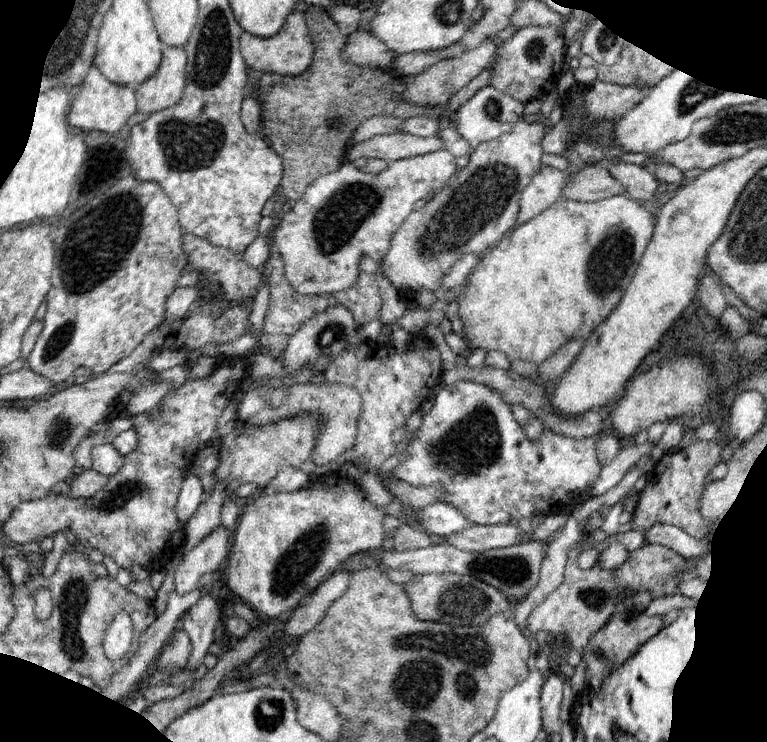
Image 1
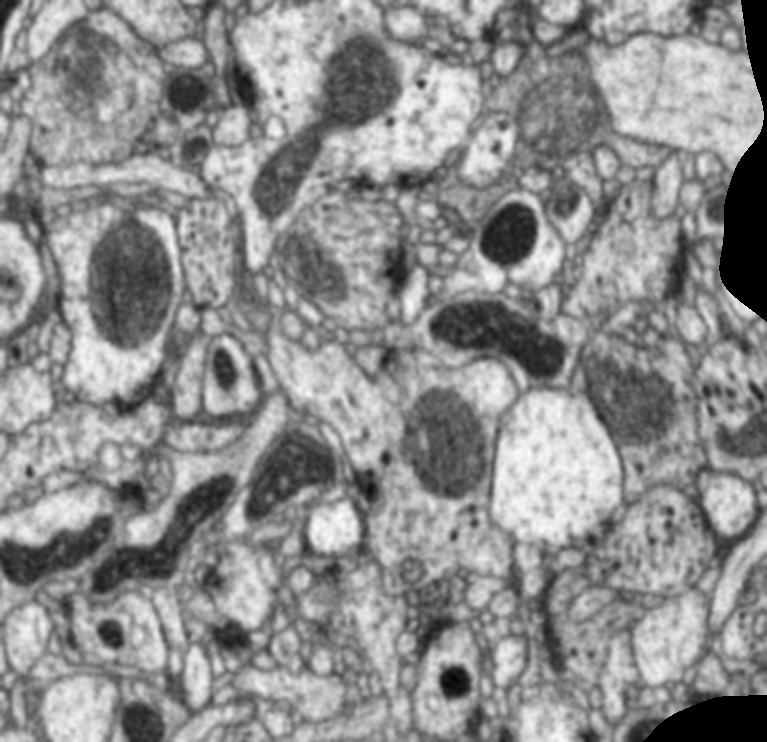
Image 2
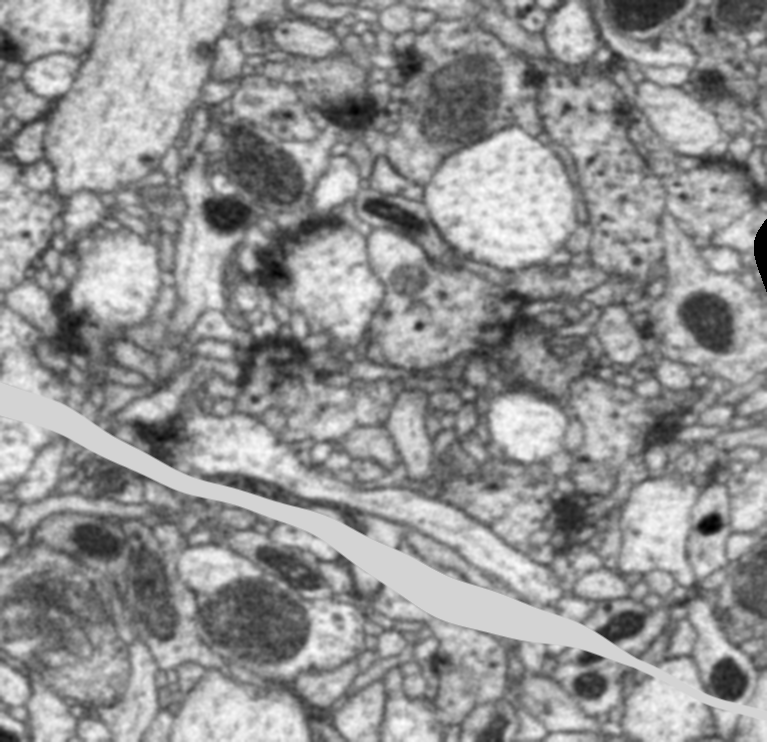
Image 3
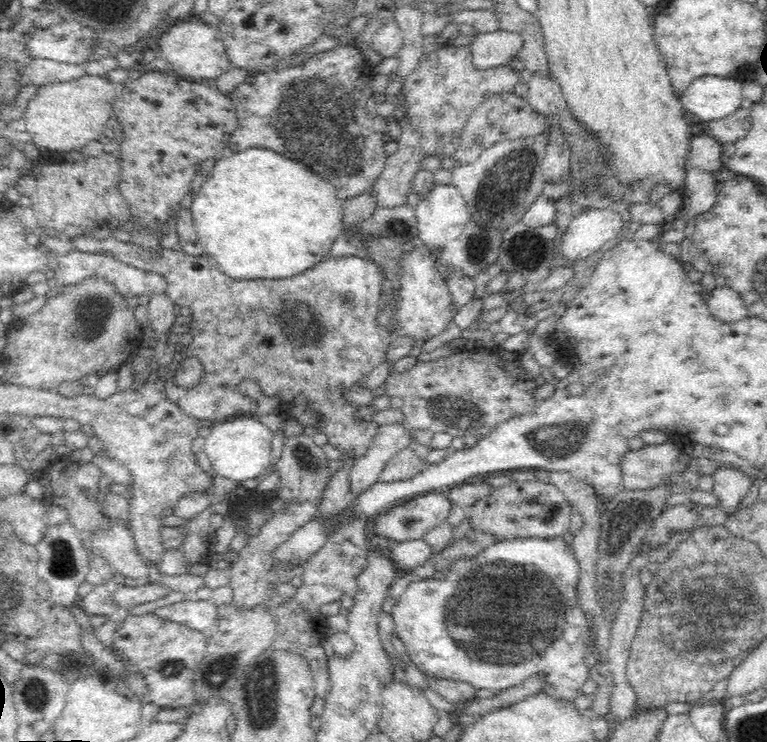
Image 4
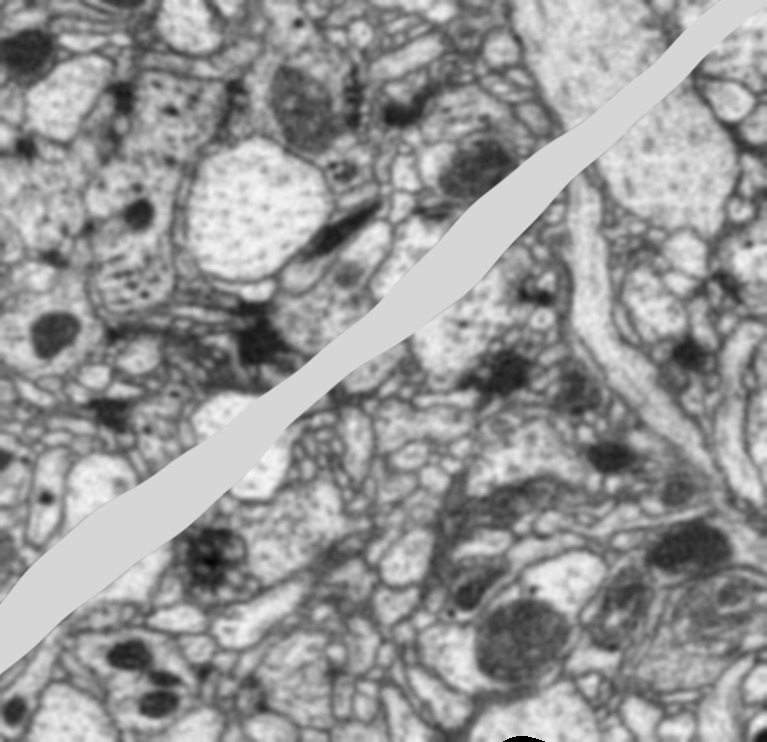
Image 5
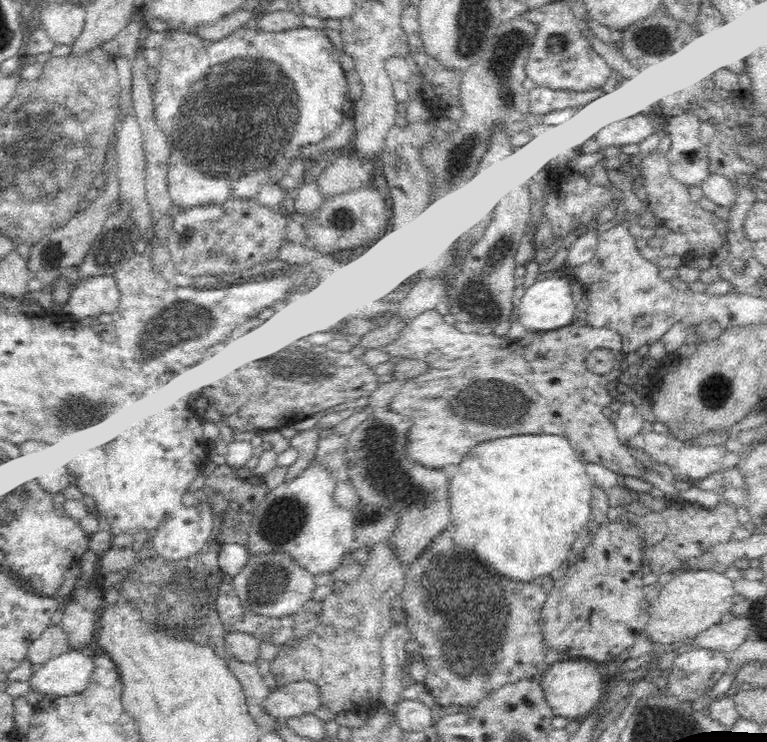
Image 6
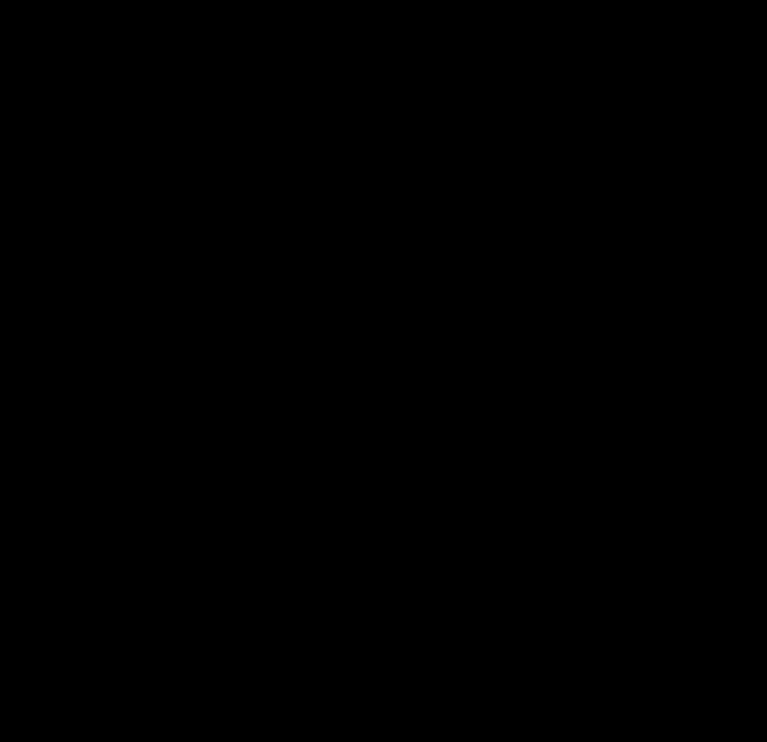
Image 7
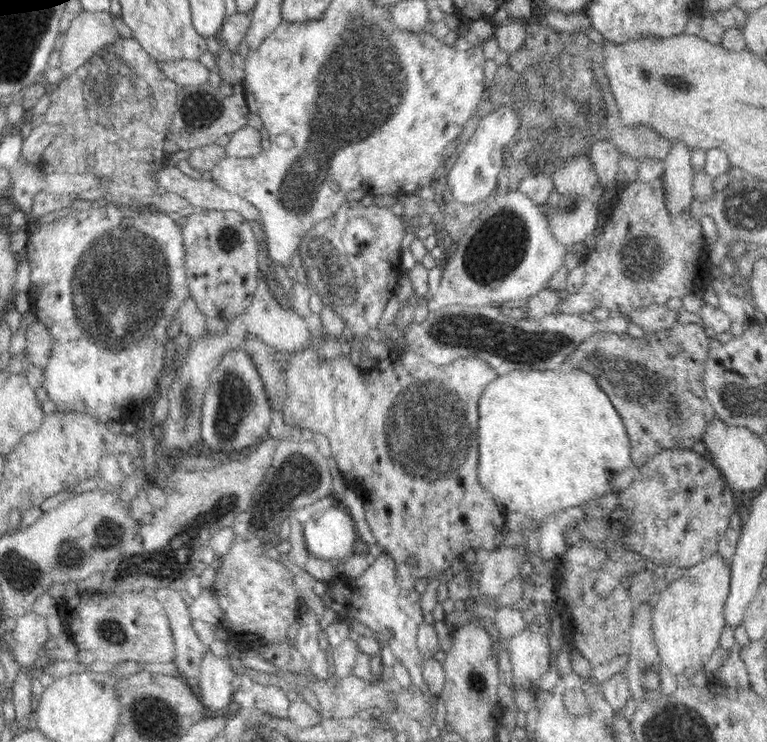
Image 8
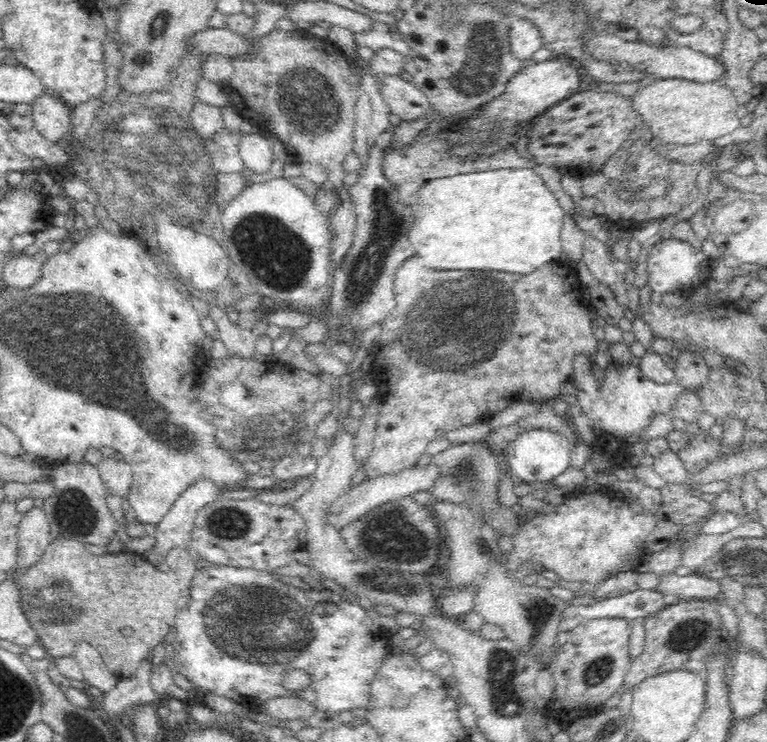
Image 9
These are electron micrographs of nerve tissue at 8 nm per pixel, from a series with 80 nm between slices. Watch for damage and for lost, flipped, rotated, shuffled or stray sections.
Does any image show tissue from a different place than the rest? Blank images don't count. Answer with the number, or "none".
1

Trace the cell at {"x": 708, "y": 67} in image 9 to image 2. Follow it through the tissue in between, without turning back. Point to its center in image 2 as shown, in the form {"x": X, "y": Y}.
{"x": 740, "y": 564}

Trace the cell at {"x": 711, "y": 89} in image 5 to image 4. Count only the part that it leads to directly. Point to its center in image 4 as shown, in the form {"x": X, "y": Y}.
{"x": 709, "y": 99}

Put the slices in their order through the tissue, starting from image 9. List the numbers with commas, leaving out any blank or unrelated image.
9, 8, 2, 6, 4, 3, 5

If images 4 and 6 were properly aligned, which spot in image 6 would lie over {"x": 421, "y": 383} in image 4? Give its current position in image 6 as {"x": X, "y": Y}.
{"x": 339, "y": 386}

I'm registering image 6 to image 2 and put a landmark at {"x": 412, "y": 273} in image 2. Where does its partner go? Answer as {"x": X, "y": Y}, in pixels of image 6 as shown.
{"x": 309, "y": 426}

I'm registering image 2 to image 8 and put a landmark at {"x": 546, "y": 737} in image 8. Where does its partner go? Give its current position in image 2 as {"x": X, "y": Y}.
{"x": 522, "y": 738}

